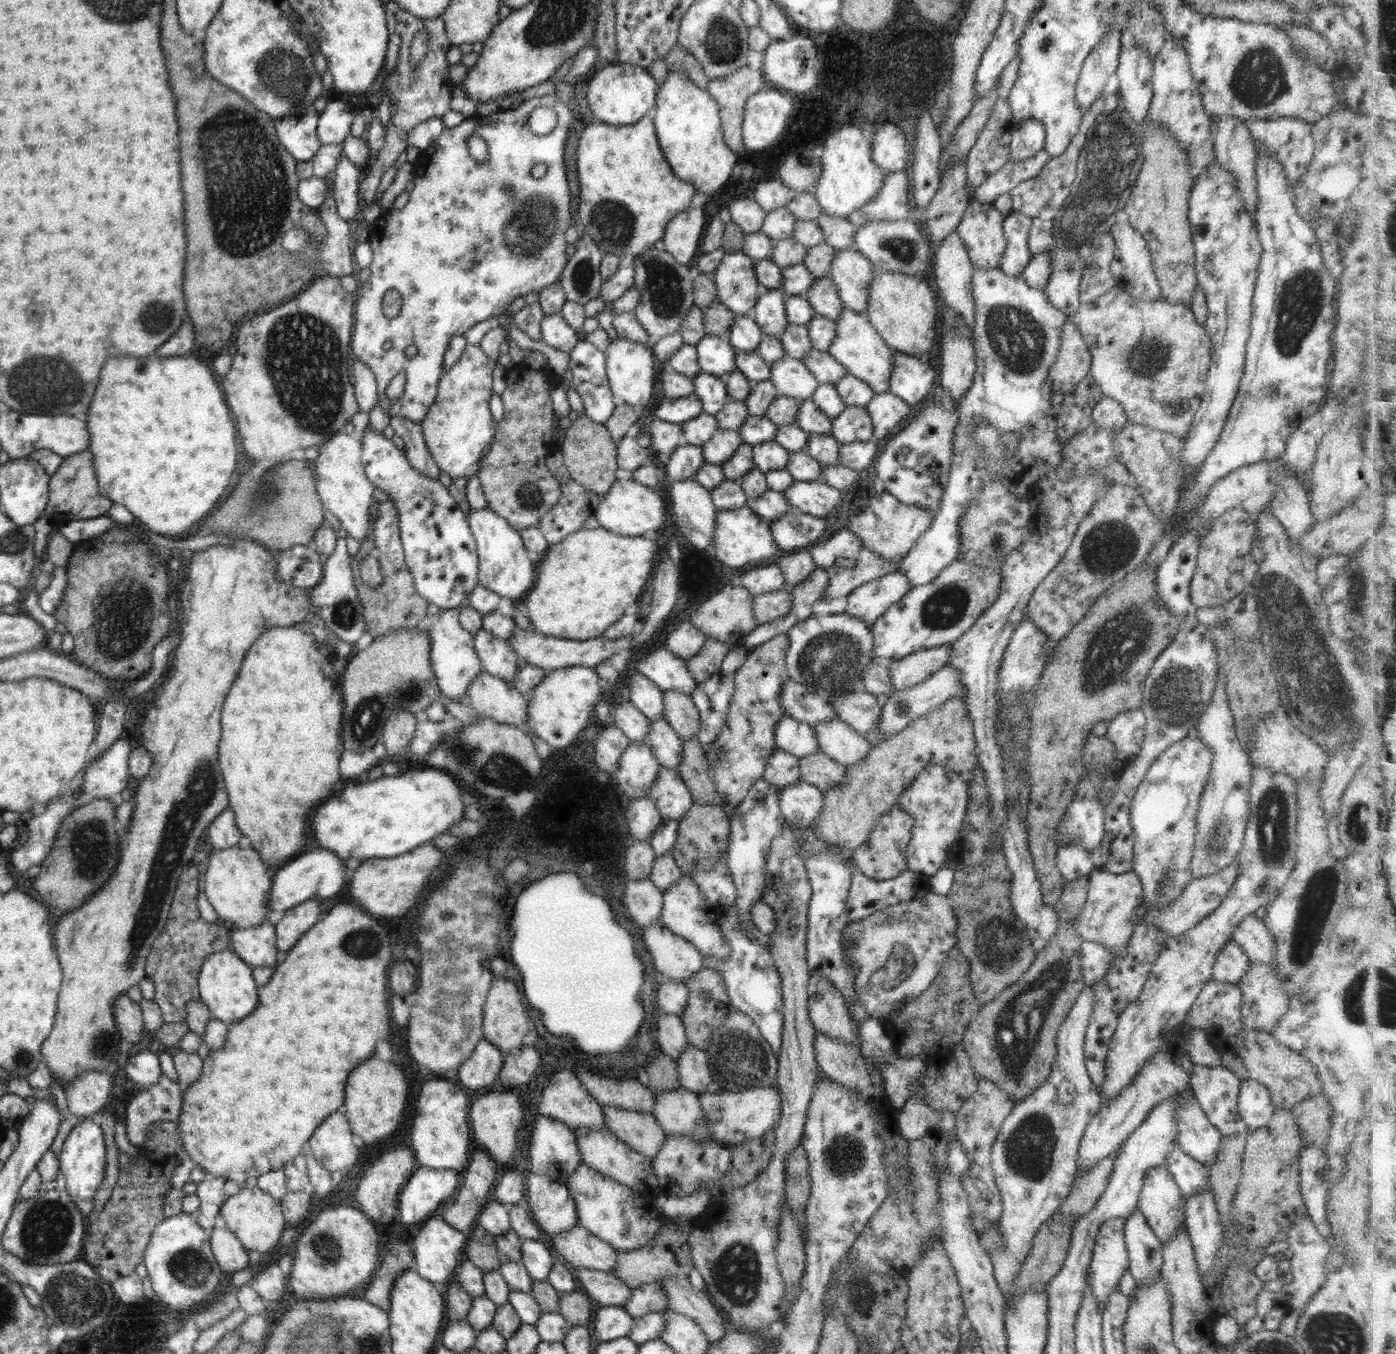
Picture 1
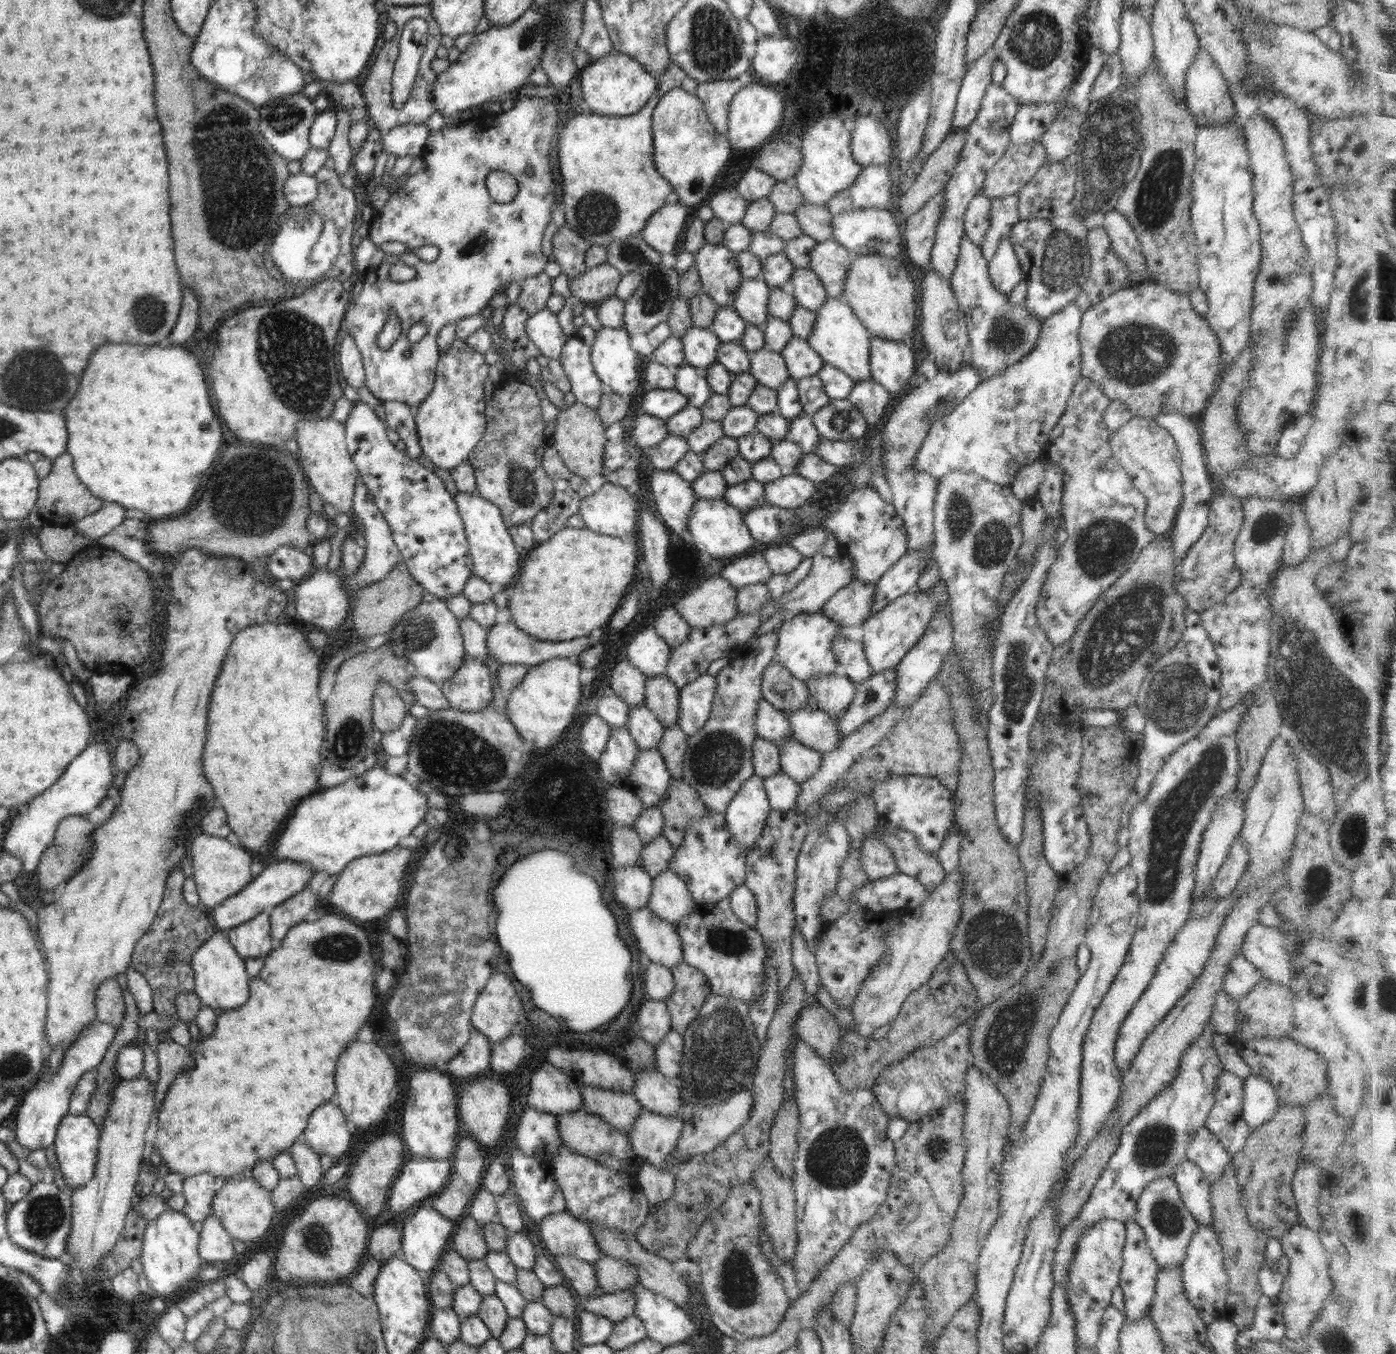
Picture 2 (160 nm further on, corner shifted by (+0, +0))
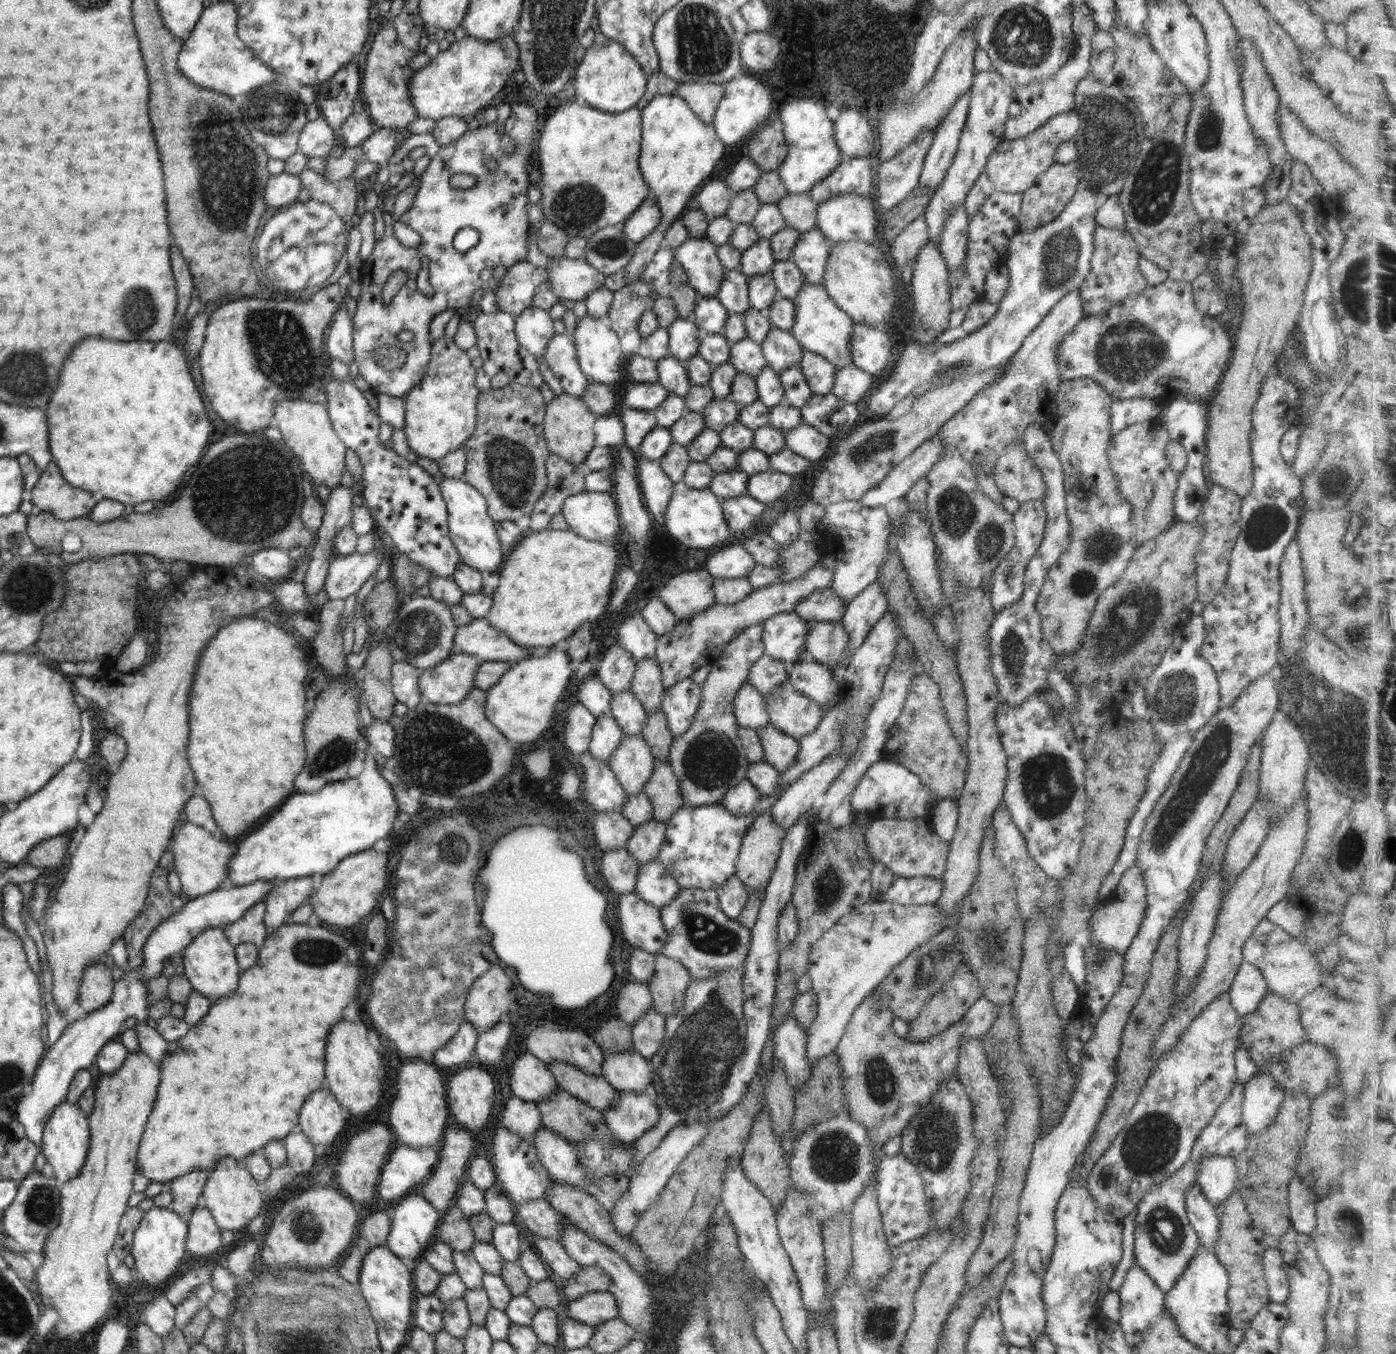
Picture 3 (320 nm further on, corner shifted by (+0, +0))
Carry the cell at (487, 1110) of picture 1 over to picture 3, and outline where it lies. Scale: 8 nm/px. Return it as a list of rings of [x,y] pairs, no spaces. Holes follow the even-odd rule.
[[[478,1064],[463,1067],[451,1074],[445,1083],[445,1099],[450,1110],[450,1115],[456,1118],[458,1126],[473,1133],[481,1132],[490,1122],[492,1107],[494,1106],[494,1094],[496,1094],[496,1083],[494,1078]]]

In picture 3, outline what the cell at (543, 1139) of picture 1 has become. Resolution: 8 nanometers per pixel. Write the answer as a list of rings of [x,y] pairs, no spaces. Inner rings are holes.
[[[514,1096],[510,1097],[504,1106],[500,1125],[528,1143],[533,1143],[536,1132],[544,1128],[535,1102]]]

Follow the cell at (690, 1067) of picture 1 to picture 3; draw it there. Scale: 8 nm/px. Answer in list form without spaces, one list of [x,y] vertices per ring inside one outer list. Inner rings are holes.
[[[650,1009],[631,1026],[633,1050],[646,1059],[652,1058],[662,1044],[665,1017]]]

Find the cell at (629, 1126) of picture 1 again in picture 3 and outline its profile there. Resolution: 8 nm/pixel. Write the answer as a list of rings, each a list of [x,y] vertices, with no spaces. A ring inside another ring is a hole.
[[[562,1061],[548,1063],[547,1067],[560,1089],[601,1113],[606,1112],[606,1109],[619,1101],[619,1091],[608,1084],[604,1077],[586,1074],[579,1068]]]

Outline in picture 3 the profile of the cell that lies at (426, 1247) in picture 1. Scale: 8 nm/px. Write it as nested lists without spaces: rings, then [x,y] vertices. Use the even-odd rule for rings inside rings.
[[[416,1193],[402,1198],[393,1203],[390,1215],[391,1229],[387,1236],[385,1246],[402,1261],[411,1264],[421,1259],[421,1254],[428,1248],[430,1242],[435,1239],[435,1230],[442,1218],[442,1213],[432,1207],[422,1196]]]

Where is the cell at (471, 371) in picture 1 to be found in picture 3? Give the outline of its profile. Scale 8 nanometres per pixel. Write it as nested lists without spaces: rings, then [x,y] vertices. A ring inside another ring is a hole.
[[[442,337],[431,344],[431,359],[425,377],[404,396],[405,425],[404,432],[408,445],[419,456],[438,460],[454,450],[460,450],[468,442],[477,425],[477,398],[481,393],[477,387],[476,369],[472,366],[472,359],[468,357],[453,341],[453,338]]]

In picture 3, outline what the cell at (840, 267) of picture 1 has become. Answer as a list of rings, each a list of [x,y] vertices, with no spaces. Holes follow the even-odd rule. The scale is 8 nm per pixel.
[[[819,229],[800,234],[789,261],[795,262],[808,284],[820,285],[825,279],[825,266],[834,244]]]

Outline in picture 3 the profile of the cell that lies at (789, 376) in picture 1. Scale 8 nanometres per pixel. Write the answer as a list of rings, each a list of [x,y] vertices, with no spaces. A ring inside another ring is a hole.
[[[748,337],[730,342],[729,362],[738,372],[753,376],[763,369],[768,369],[761,345]]]

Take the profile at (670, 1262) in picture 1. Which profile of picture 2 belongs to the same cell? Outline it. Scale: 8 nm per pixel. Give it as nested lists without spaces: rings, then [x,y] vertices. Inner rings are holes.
[[[604,1256],[592,1266],[603,1294],[630,1289],[639,1283],[638,1271],[626,1261]]]

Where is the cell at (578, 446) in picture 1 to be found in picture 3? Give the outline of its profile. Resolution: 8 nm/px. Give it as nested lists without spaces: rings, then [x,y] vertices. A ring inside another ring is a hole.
[[[562,393],[546,404],[544,418],[543,433],[549,451],[561,456],[570,464],[578,466],[584,464],[585,458],[596,444],[593,424],[597,416],[588,408],[588,405],[581,398]]]

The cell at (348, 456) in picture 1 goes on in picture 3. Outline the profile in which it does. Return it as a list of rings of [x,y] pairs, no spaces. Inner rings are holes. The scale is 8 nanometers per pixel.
[[[283,400],[274,407],[273,420],[282,433],[283,443],[293,450],[306,468],[309,480],[313,484],[326,484],[331,490],[340,486],[341,474],[344,472],[346,445],[334,431],[326,407],[320,403],[307,400]]]

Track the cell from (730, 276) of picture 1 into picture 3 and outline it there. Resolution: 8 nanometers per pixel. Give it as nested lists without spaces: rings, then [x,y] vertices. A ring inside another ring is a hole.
[[[690,238],[674,249],[675,260],[687,274],[687,284],[701,296],[717,297],[726,274],[717,255],[718,246],[707,239]]]

